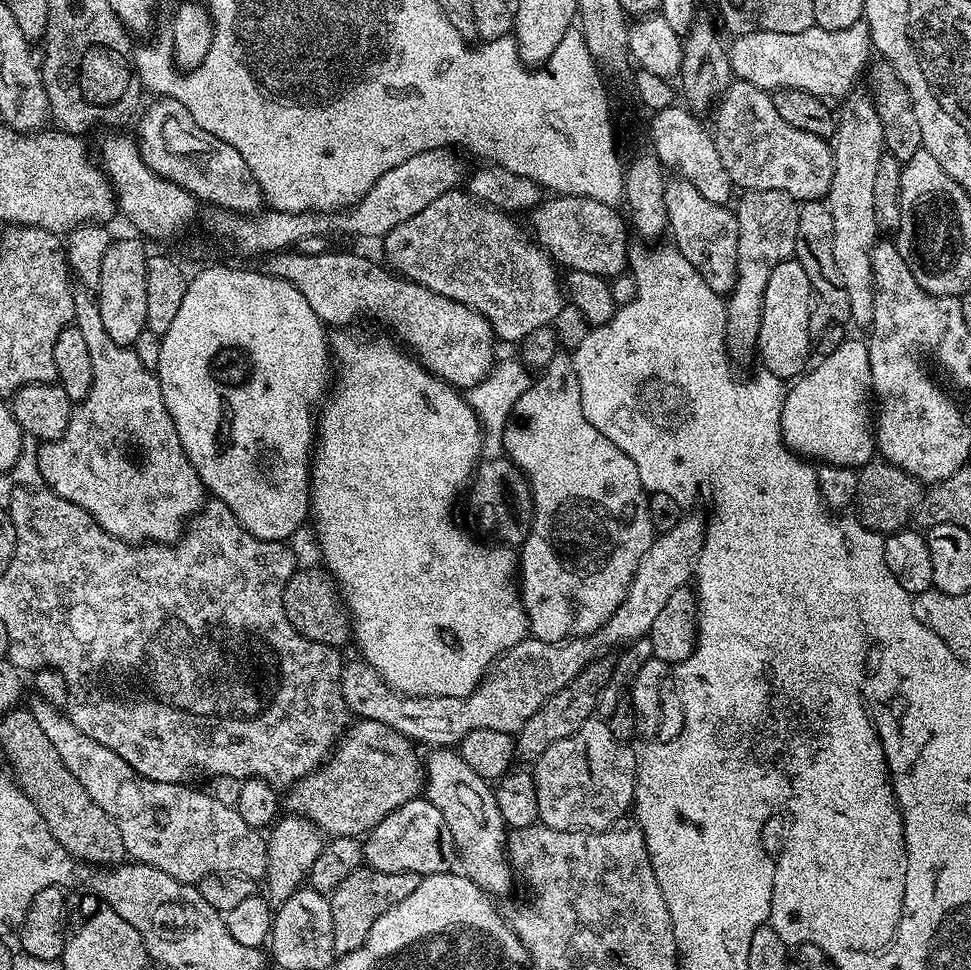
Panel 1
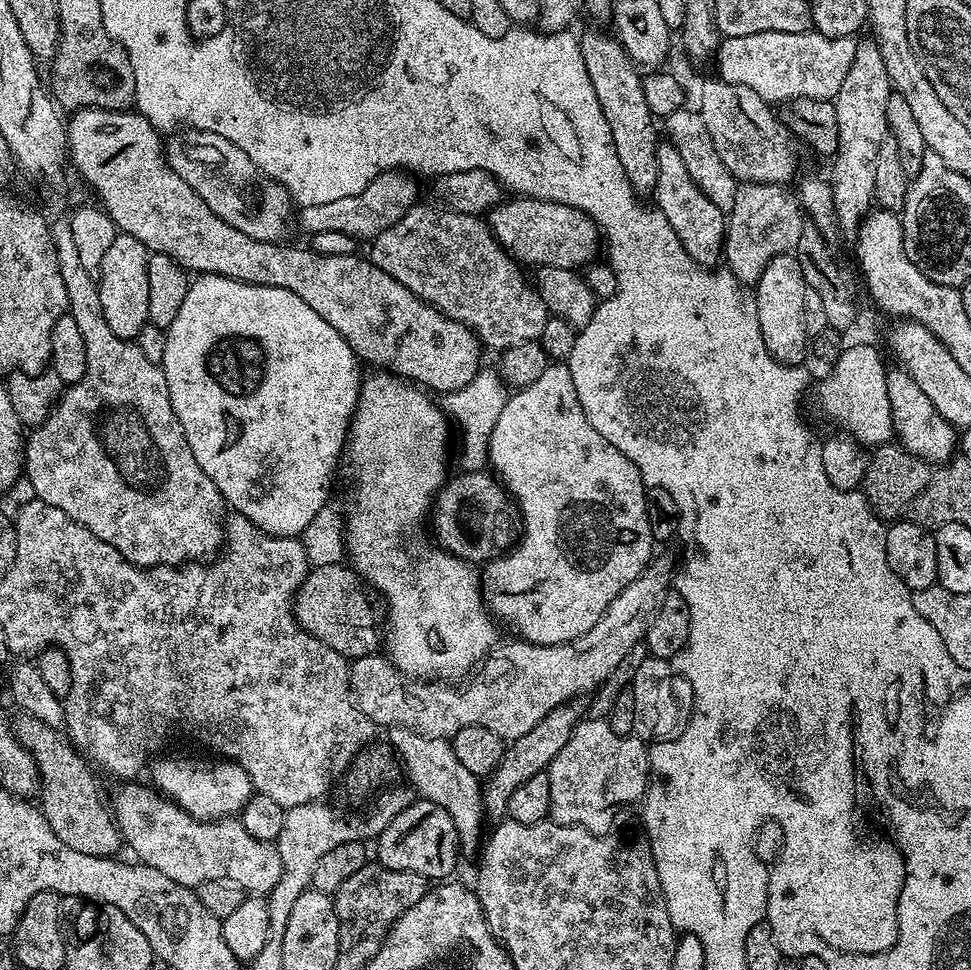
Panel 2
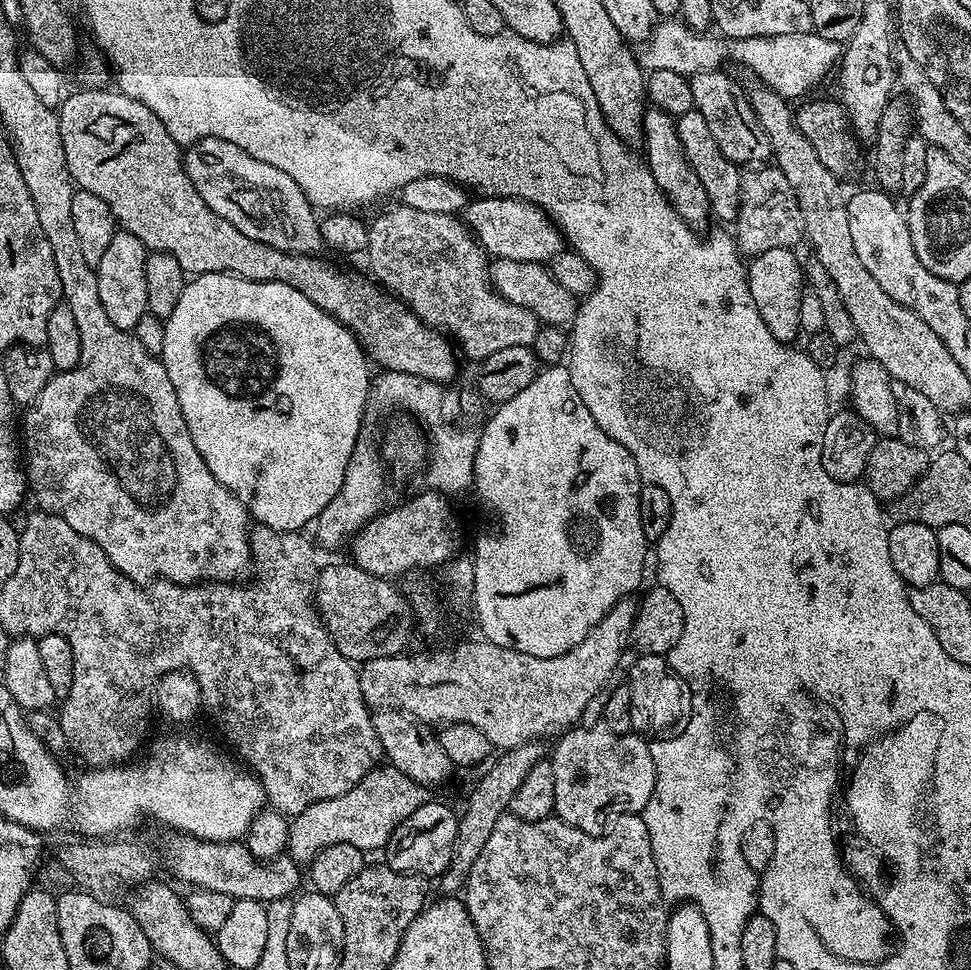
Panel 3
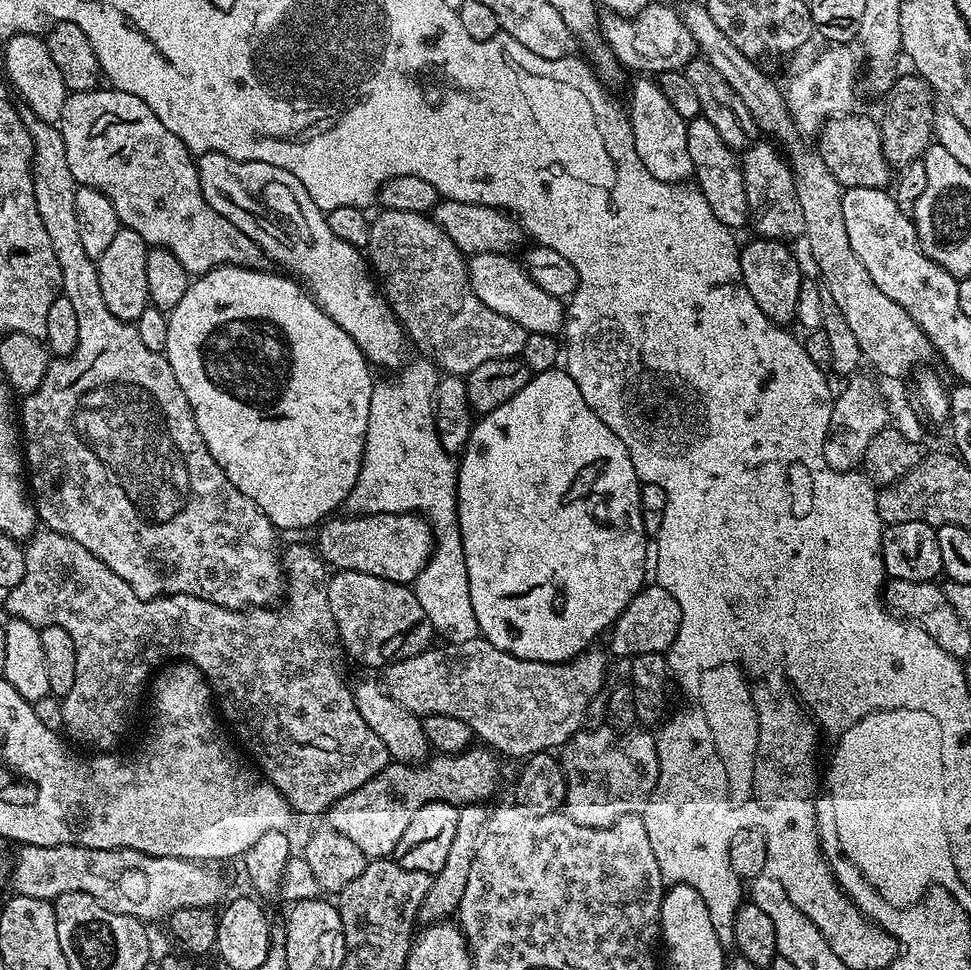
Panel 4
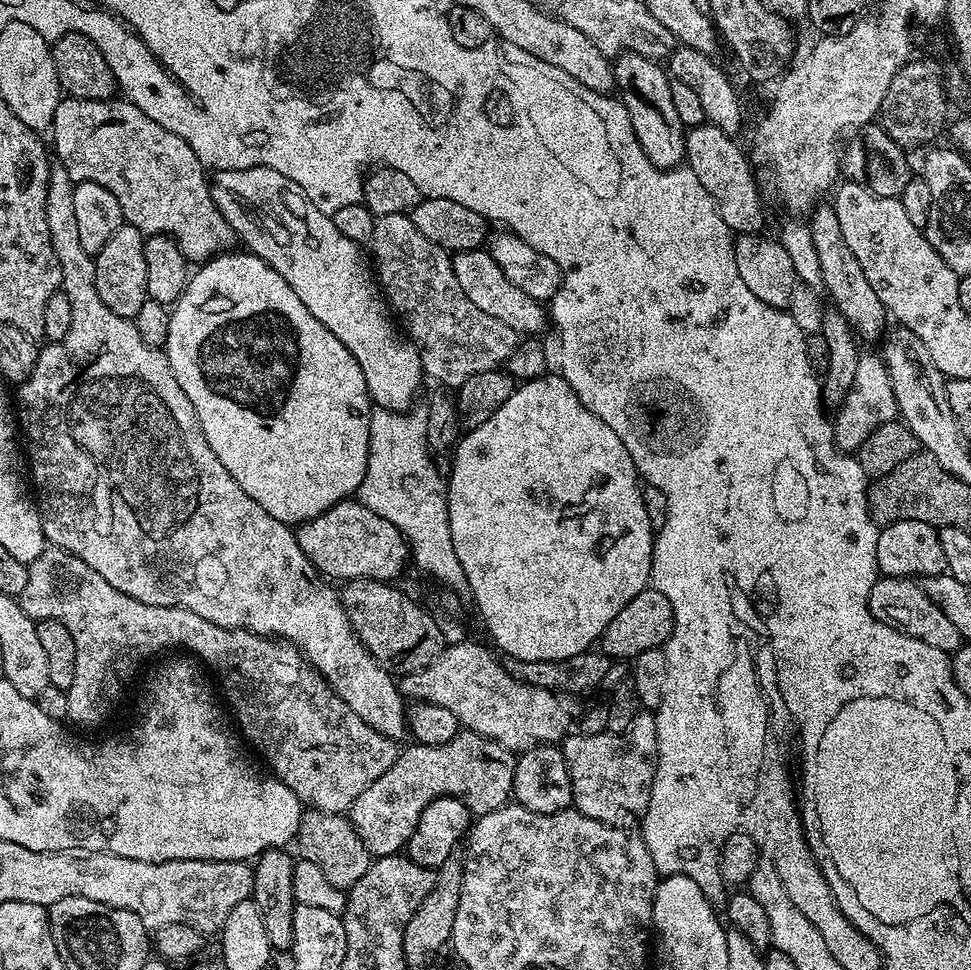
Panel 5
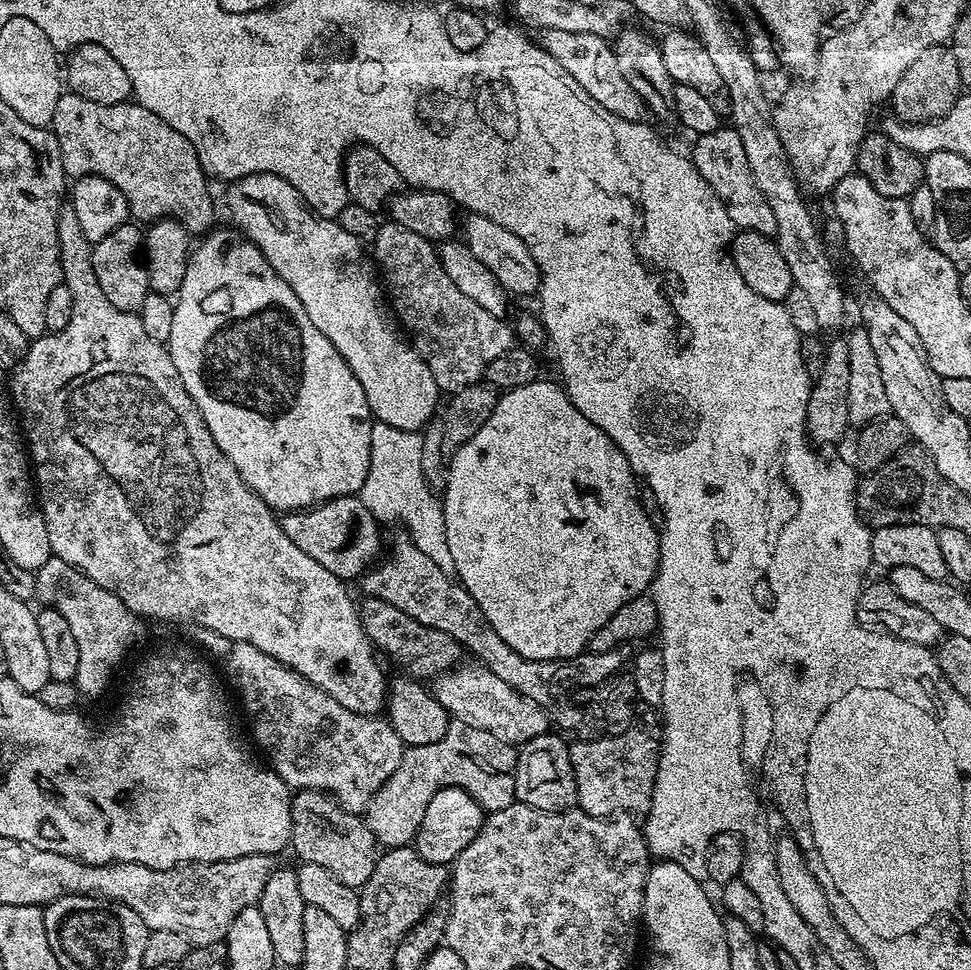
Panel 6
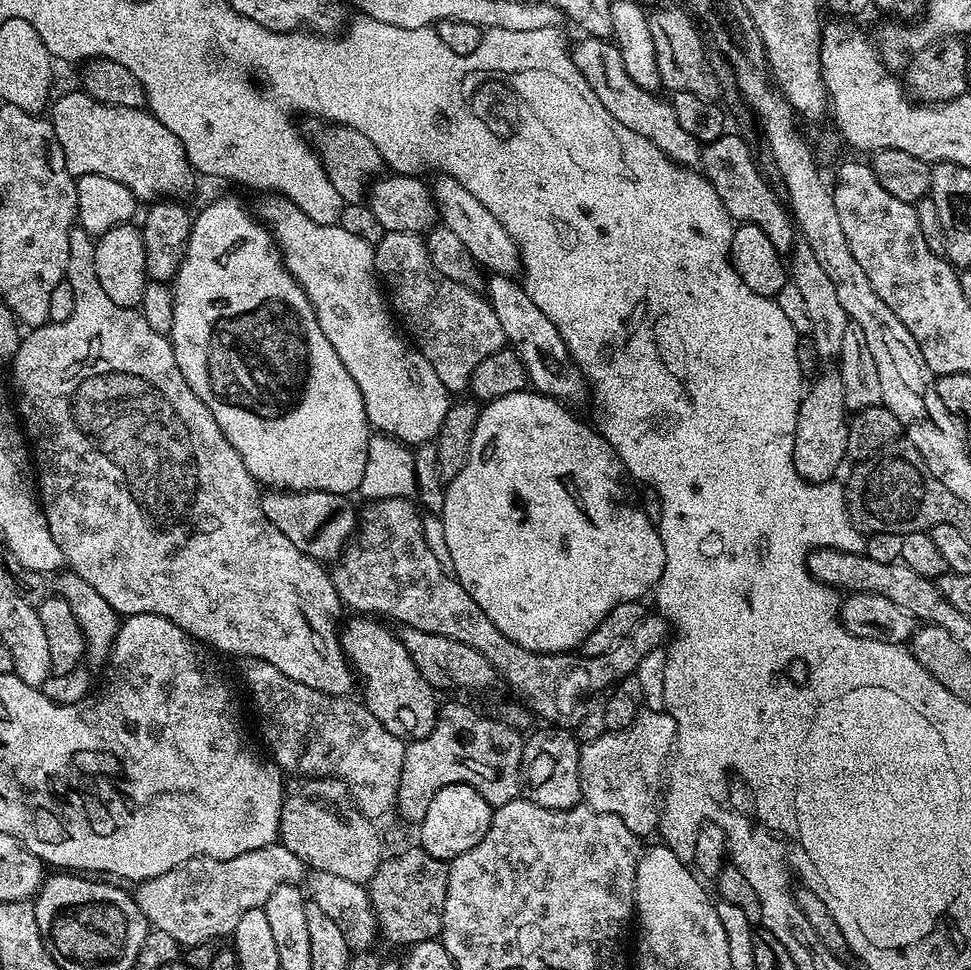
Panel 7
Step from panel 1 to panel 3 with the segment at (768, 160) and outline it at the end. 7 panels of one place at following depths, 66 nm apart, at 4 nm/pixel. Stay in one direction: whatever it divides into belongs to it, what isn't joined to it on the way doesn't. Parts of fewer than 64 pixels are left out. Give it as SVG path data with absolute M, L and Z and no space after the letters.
M724 70L699 72L690 79L694 90L695 111L706 118L706 126L710 126L710 134L714 134L718 150L722 150L722 154L726 154L726 158L730 158L730 162L737 166L767 161L764 159L772 156L772 141L762 130L743 87L739 83L735 84Z

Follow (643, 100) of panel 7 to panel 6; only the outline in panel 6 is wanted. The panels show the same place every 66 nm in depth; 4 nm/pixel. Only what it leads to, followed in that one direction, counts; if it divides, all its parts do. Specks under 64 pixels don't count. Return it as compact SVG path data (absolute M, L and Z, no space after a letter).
M550 30L544 32L539 37L538 43L544 48L550 58L554 58L610 114L614 114L620 120L643 121L646 116L644 103L635 90L622 78L622 73L618 67L618 58L616 57L615 47L605 37L598 34L586 34L585 32L571 32L570 30Z

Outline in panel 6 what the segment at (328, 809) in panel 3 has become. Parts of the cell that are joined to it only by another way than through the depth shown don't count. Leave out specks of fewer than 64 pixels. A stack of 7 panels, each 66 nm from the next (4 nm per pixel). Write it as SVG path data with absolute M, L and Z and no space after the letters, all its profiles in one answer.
M453 719L446 734L430 746L408 746L402 754L402 762L394 774L374 794L366 809L366 823L377 845L385 849L402 848L416 839L416 831L422 826L422 814L430 806L430 798L440 788L465 788L485 813L506 810L517 803L514 774L517 749L494 738L478 726Z

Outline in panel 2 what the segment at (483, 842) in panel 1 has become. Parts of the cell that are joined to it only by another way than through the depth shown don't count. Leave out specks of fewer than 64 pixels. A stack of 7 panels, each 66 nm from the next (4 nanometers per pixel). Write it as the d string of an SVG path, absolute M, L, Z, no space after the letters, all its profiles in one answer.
M389 727L387 732L387 743L396 753L396 759L406 780L408 776L407 783L423 799L442 806L442 810L450 814L450 822L454 822L459 847L463 851L465 848L466 851L475 853L482 844L480 827L486 823L481 781L474 774L470 774L470 770L466 770L466 766L462 766L458 758L454 758L454 750L447 739L430 738L409 728Z

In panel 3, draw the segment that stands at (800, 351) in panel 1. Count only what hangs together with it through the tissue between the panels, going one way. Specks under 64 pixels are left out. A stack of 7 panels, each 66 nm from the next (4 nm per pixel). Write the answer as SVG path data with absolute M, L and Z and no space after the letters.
M771 248L751 257L746 264L750 298L754 298L754 306L758 306L758 314L762 314L762 322L766 322L770 334L785 342L795 341L792 339L801 335L798 302L802 302L806 272L796 254L790 248Z

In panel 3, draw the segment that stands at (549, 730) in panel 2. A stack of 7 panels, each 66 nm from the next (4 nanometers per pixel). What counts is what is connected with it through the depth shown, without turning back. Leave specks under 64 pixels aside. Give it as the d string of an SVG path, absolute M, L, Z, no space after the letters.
M531 740L522 746L514 746L501 751L497 755L500 757L496 761L493 759L483 769L485 772L481 774L480 781L473 786L472 793L469 794L468 801L464 804L464 813L462 811L459 813L452 861L444 873L438 877L438 884L444 891L441 893L459 893L468 883L470 870L474 866L474 862L478 862L478 854L482 854L482 846L486 846L498 818L502 818L508 812L510 798L514 798L514 793L518 791L518 786L522 786L522 782L526 779L526 774L530 774L531 768L540 760L545 759L546 748L544 752L542 745L540 740Z

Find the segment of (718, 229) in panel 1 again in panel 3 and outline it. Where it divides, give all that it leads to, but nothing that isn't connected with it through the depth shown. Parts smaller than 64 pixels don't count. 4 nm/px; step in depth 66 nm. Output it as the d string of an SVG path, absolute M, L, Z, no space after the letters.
M652 106L644 116L644 132L642 137L642 159L647 164L650 174L654 174L654 182L658 182L658 190L666 194L666 198L678 210L678 214L693 226L701 226L710 220L708 195L702 186L702 178L694 174L694 166L686 158L686 150L682 150L682 138L678 138L676 120L660 108Z

